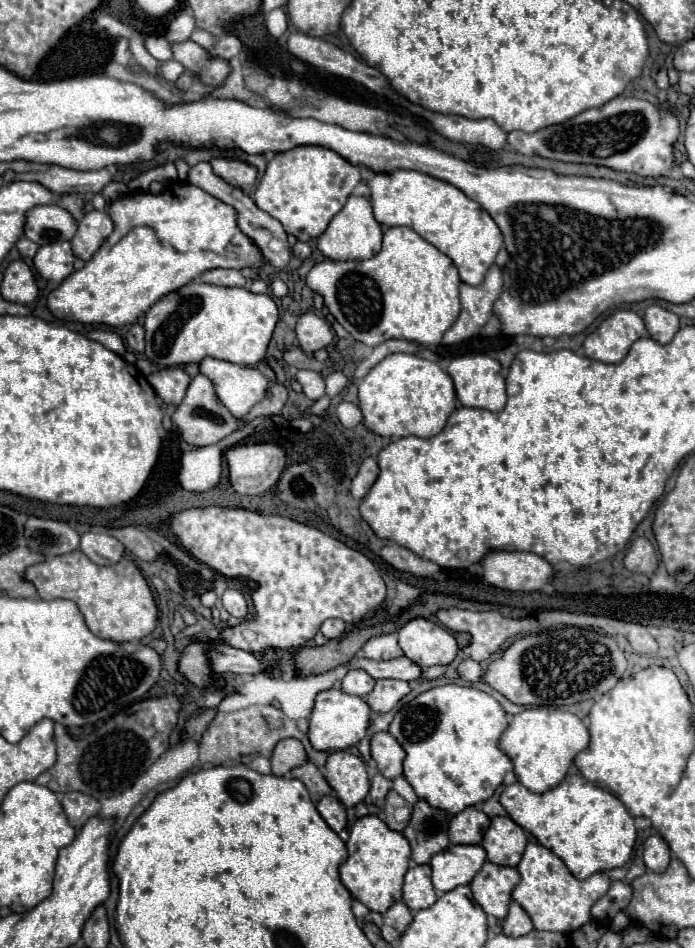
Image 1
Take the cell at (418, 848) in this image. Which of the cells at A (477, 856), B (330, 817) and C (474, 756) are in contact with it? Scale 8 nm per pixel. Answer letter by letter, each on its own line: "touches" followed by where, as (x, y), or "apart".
A: touches (439, 851)
B: apart
C: touches (434, 807)

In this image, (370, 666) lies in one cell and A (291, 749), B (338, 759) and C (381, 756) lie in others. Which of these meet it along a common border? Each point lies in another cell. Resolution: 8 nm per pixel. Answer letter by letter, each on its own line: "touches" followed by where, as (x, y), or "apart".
A: apart
B: apart
C: apart

